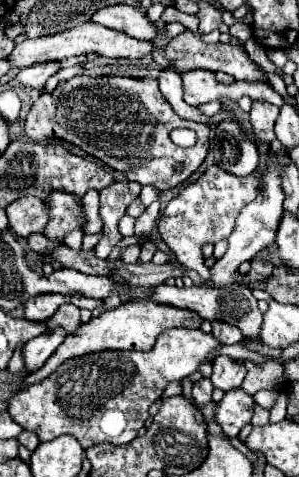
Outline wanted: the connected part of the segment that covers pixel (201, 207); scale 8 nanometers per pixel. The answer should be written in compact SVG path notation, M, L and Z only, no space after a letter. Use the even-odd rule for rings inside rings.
M217 165L207 167L207 171L195 183L185 187L163 209L159 219L161 241L171 249L171 253L177 257L177 261L181 261L181 265L197 271L201 279L209 281L209 269L203 265L201 247L207 241L217 243L219 239L229 237L229 233L235 227L237 213L257 197L259 185L261 171L255 171L249 177L235 177Z

